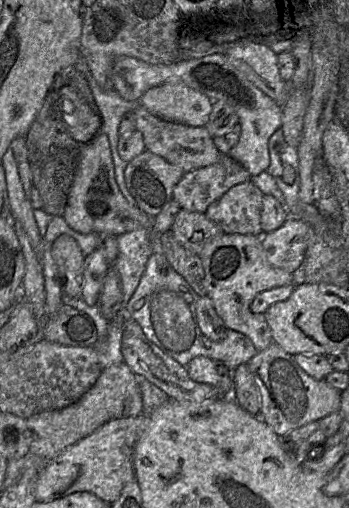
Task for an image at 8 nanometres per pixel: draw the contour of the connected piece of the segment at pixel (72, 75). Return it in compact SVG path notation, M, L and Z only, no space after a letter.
M81 57L74 68L65 68L56 75L25 136L32 184L40 193L43 209L51 216L63 216L80 155L101 131L103 124L86 71L88 67Z

